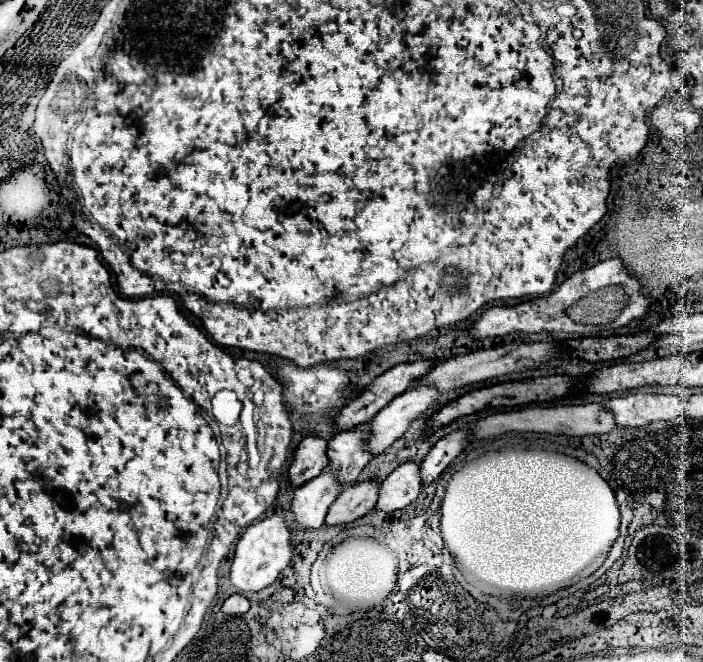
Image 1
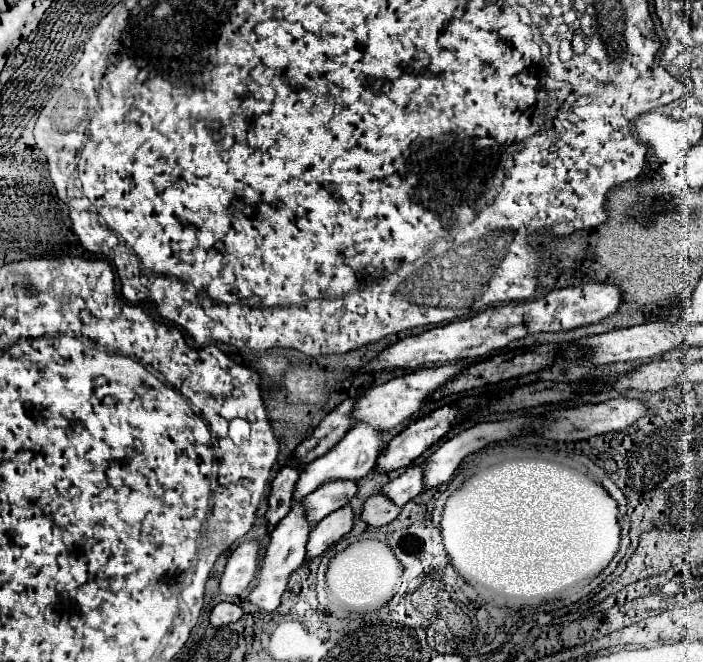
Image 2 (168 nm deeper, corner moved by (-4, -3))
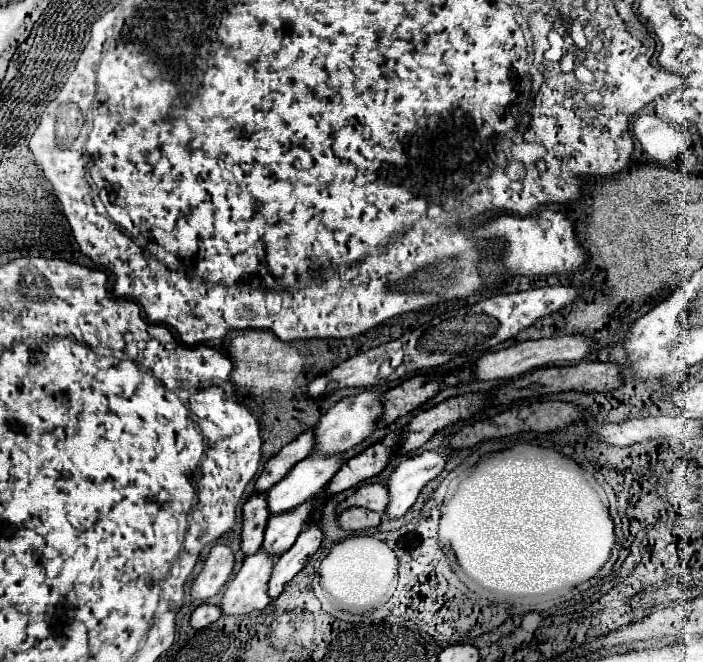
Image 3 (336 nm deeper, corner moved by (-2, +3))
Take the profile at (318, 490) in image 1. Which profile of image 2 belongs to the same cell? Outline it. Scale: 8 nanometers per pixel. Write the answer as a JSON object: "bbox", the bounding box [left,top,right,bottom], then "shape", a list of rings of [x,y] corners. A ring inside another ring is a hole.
{"bbox":[249,499,313,611],"shape":[[[293,499],[291,511],[277,523],[277,527],[271,533],[271,543],[265,549],[265,557],[257,575],[257,587],[251,591],[249,601],[265,611],[275,611],[281,603],[281,595],[285,591],[289,575],[303,563],[305,559],[305,547],[309,541],[309,531],[313,531],[313,523],[307,519],[307,509],[303,505],[303,499]]]}

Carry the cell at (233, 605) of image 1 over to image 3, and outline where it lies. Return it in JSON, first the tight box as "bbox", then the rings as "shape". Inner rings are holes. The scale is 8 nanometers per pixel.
{"bbox":[189,603,221,629],"shape":[[[203,603],[203,605],[199,605],[199,607],[191,613],[189,625],[191,625],[191,629],[203,629],[203,627],[211,625],[213,621],[217,621],[219,617],[221,617],[219,607],[209,605],[209,603]]]}

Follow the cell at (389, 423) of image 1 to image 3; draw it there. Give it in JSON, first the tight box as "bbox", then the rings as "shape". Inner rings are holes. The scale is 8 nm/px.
{"bbox":[267,455,343,515],"shape":[[[313,455],[299,461],[279,483],[267,491],[267,509],[271,515],[287,513],[319,493],[325,483],[343,465],[341,455]]]}

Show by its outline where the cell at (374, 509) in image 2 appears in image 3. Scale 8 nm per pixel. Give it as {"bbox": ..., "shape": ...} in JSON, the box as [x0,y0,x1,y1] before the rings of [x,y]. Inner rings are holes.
{"bbox":[339,507,381,531],"shape":[[[351,507],[339,515],[339,527],[349,529],[349,531],[363,531],[377,527],[381,523],[381,515],[375,511],[367,511],[361,507]]]}

